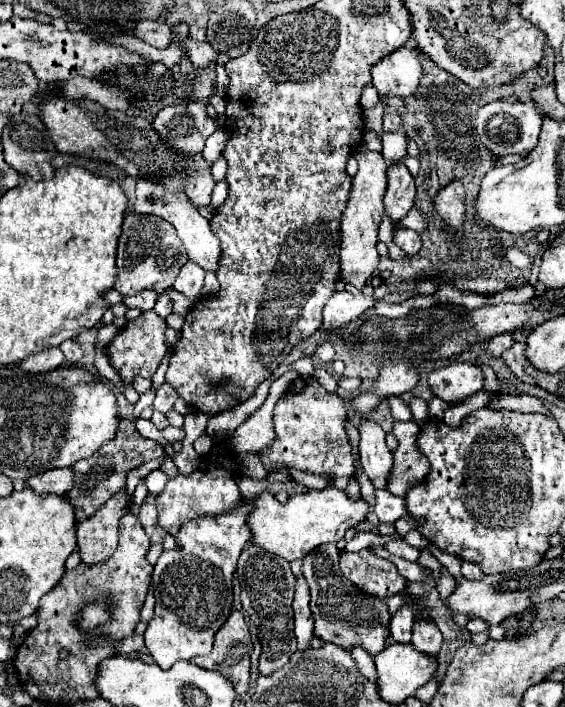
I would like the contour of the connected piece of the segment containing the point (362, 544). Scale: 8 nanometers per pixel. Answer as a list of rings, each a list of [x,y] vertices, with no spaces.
[[[356,532],[356,536],[346,544],[346,552],[360,552],[364,548],[372,548],[372,546],[385,545],[389,542],[398,541],[401,537],[394,533],[390,536],[376,536],[372,532]]]

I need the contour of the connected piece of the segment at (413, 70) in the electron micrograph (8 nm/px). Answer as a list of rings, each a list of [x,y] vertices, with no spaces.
[[[398,48],[372,66],[372,84],[380,94],[412,96],[422,76],[422,64],[416,50]]]

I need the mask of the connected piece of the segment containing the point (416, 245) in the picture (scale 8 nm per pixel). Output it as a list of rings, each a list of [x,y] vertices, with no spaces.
[[[398,230],[394,236],[394,242],[408,254],[416,256],[420,252],[420,236],[414,230]]]

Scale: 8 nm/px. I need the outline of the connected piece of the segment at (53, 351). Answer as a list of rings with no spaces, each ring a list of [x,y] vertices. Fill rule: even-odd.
[[[50,346],[44,352],[24,358],[20,368],[24,368],[24,372],[48,372],[62,366],[62,362],[64,362],[64,354],[60,352],[60,348]]]

